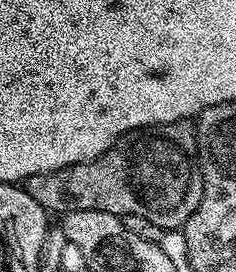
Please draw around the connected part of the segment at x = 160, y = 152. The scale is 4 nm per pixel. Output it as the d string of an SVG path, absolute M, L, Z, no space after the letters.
M185 119L165 125L152 125L148 129L135 129L119 137L105 153L94 159L62 167L58 171L30 175L26 188L31 197L52 215L63 215L70 211L106 211L121 219L126 215L142 215L142 219L158 223L162 230L183 230L190 215L194 215L198 203L204 198L195 124Z

